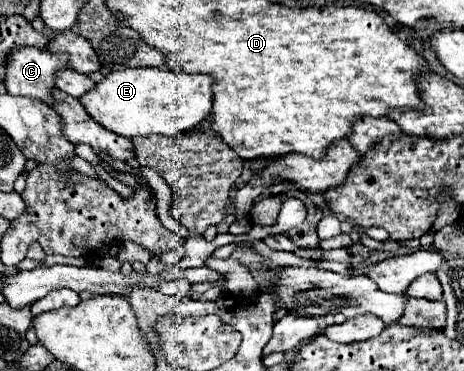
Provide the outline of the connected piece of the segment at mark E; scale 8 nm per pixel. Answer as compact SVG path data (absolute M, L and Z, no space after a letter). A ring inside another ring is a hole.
M125 69L105 75L91 91L79 101L91 119L105 129L133 139L139 135L177 135L191 131L197 123L209 117L211 109L211 85L209 75L185 75L169 69Z

